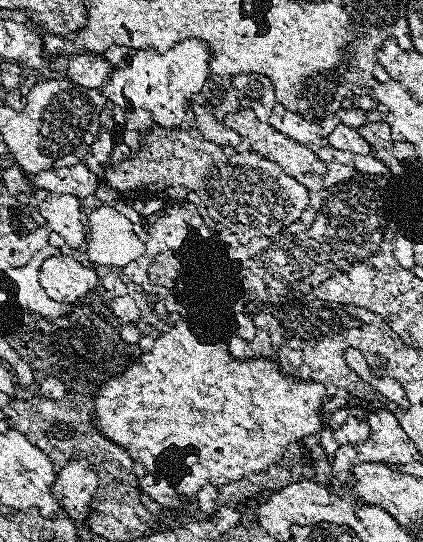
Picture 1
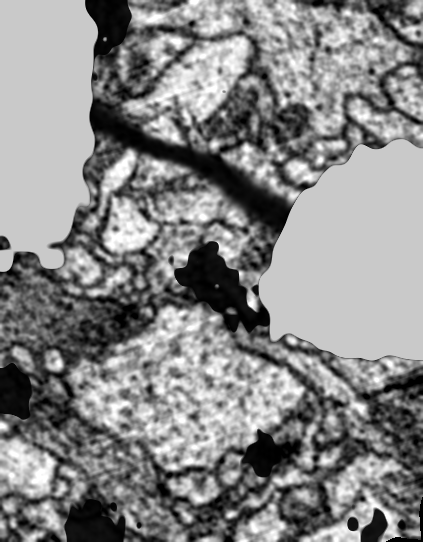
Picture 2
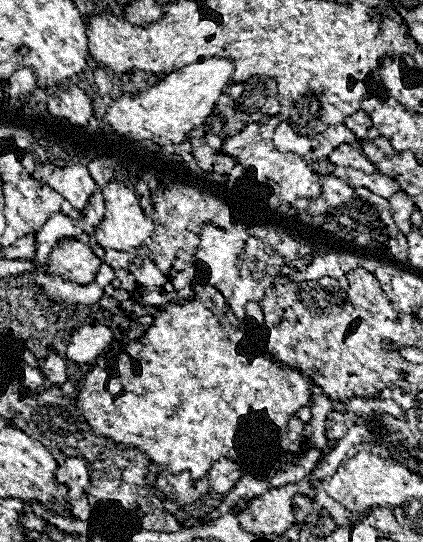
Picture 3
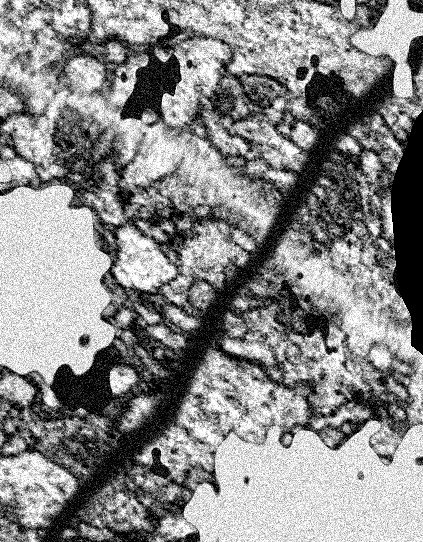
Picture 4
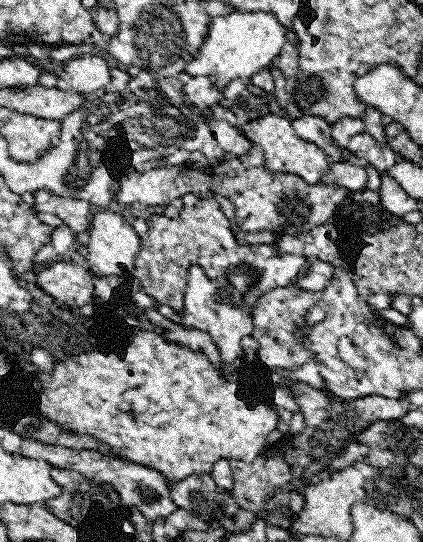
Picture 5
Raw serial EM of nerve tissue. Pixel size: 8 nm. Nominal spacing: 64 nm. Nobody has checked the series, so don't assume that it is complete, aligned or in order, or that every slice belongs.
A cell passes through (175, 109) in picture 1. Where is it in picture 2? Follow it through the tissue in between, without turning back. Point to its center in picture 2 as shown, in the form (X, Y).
(201, 81)

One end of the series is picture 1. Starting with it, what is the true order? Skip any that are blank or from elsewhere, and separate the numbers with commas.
1, 4, 3, 2, 5

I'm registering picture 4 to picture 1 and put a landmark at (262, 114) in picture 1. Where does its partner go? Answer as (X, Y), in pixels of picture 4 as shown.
(270, 121)

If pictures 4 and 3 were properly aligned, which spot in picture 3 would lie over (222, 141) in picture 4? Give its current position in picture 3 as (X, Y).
(206, 161)

